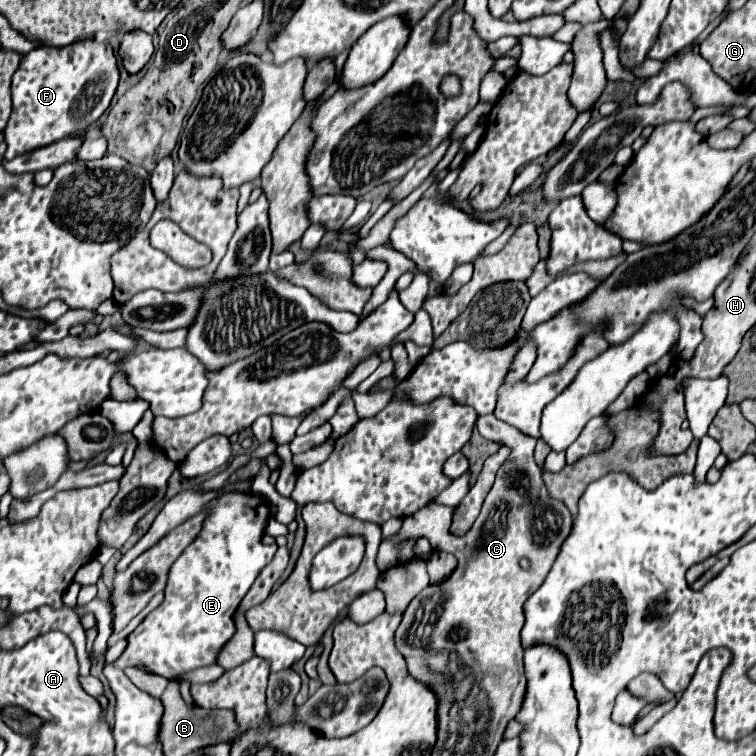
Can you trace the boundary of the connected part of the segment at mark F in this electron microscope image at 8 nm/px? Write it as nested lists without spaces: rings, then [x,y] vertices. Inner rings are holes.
[[[97,40],[63,48],[47,46],[25,54],[11,84],[13,112],[3,132],[7,142],[5,158],[13,160],[15,156],[83,132],[109,108],[117,82],[117,56],[109,44],[99,44]]]

